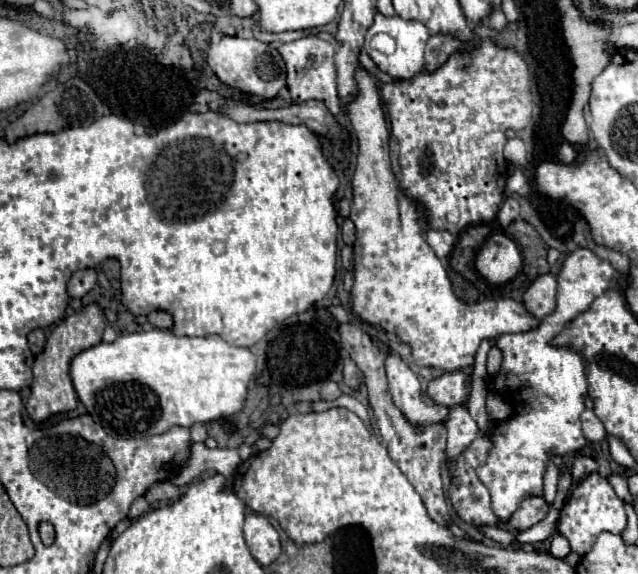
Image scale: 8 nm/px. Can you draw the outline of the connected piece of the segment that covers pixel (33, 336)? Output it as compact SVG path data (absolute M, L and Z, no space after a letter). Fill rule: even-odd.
M34 329L28 333L28 347L34 355L38 355L44 349L44 343L46 343L46 337L44 337L42 329Z

